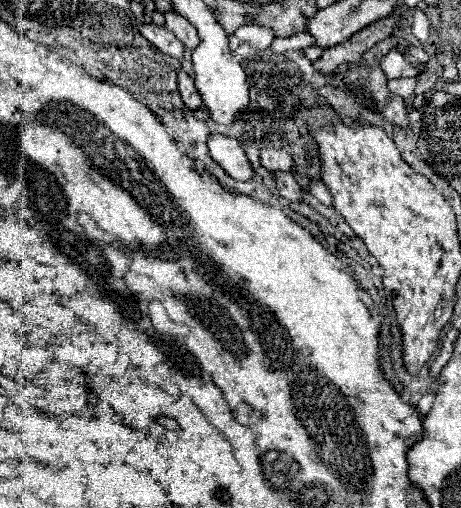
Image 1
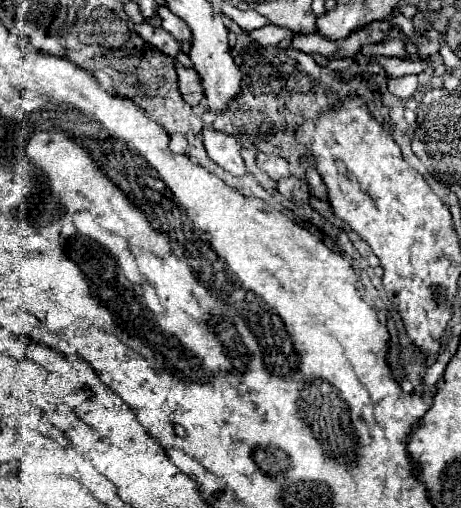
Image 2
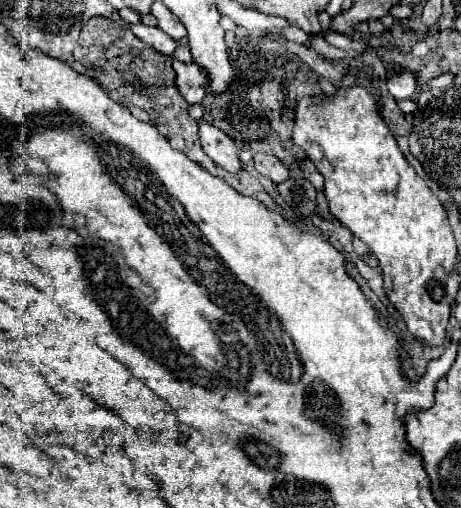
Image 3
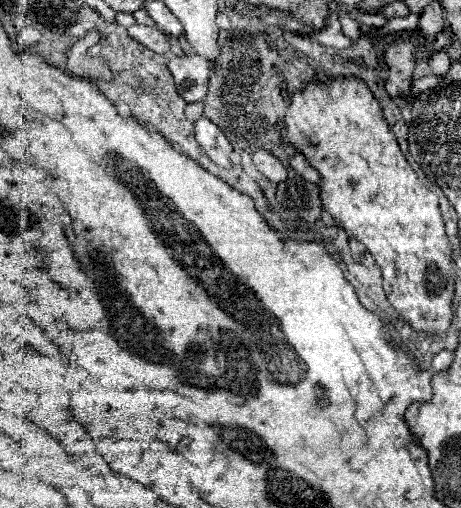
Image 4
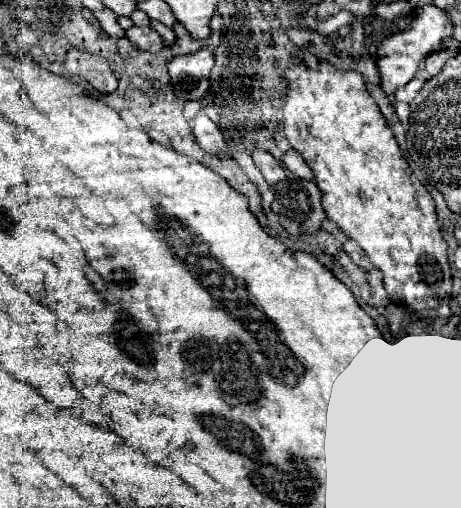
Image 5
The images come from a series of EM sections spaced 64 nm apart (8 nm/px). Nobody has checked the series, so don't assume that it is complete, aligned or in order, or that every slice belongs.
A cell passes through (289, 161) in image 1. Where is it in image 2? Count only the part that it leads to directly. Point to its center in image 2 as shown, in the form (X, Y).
(276, 166)

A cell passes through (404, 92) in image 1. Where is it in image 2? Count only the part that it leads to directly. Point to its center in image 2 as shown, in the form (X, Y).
(404, 87)

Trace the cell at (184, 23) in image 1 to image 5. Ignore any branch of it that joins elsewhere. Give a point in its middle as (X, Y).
(155, 8)

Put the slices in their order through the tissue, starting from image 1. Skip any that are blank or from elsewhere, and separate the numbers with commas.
1, 2, 3, 4, 5

